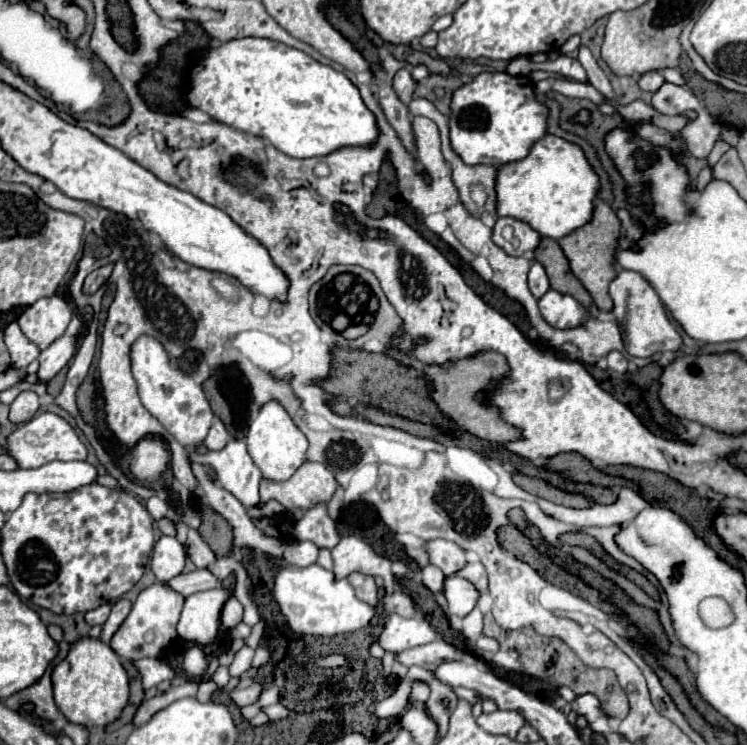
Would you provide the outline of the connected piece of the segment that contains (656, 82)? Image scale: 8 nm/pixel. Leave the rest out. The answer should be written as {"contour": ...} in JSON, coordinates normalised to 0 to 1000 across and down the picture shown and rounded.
{"contour":[[[867,94],[867,97],[857,99],[857,105],[854,105],[854,115],[867,123],[881,121],[886,113],[889,113],[889,102],[881,94]]]}

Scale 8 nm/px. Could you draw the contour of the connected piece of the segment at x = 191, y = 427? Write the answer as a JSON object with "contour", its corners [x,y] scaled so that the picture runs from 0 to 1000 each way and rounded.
{"contour":[[[187,451],[177,464],[174,481],[177,481],[177,502],[185,515],[185,523],[187,523],[185,529],[187,529],[193,548],[203,558],[209,558],[217,566],[217,572],[244,599],[260,601],[260,599],[270,596],[284,572],[284,564],[286,564],[286,556],[270,526],[270,518],[262,515],[257,510],[257,505],[252,505],[241,497],[233,497],[228,489],[234,489],[234,485],[225,483],[222,470],[203,451]]]}

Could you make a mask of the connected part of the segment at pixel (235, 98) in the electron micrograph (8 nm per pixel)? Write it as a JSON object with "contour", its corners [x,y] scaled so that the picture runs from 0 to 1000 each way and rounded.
{"contour":[[[332,48],[332,51],[316,51],[316,54],[305,54],[305,56],[297,56],[292,64],[276,64],[276,67],[268,67],[268,70],[260,70],[257,72],[257,89],[252,94],[252,123],[246,126],[252,140],[260,142],[260,145],[268,145],[270,150],[276,150],[281,158],[313,172],[313,174],[321,174],[321,177],[332,177],[332,180],[340,180],[340,183],[348,183],[353,188],[359,188],[364,196],[369,196],[375,204],[391,209],[391,212],[418,212],[418,209],[436,209],[442,207],[444,201],[455,199],[455,196],[479,196],[479,193],[498,193],[506,183],[506,172],[503,172],[503,158],[501,153],[487,142],[485,132],[482,132],[482,123],[479,118],[452,94],[436,89],[436,86],[428,86],[423,83],[420,78],[415,78],[412,72],[407,72],[404,67],[396,67],[396,64],[388,64],[378,56],[369,56],[369,54],[361,54],[361,51],[340,51],[340,48]]]}

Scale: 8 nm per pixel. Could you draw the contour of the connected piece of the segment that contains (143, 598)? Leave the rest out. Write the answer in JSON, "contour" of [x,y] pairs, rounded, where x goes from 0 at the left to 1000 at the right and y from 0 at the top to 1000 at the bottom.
{"contour":[[[206,781],[201,789],[190,792],[158,848],[147,859],[147,870],[169,886],[185,883],[212,883],[236,856],[236,838],[241,832],[241,821],[246,813],[246,803],[238,800],[230,789],[222,789],[214,781]]]}

